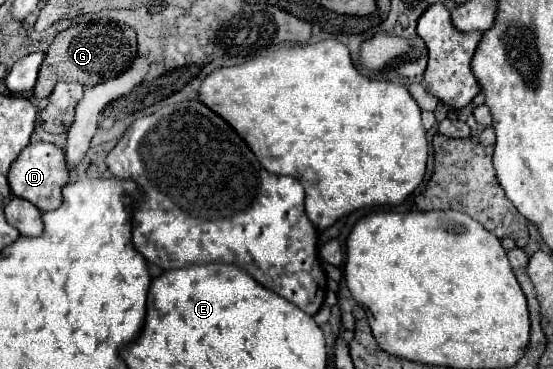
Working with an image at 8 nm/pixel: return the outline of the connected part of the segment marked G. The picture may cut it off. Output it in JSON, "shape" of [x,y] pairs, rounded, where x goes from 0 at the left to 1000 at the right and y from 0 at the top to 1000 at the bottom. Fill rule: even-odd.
{"shape":[[[179,51],[172,62],[128,68],[125,79],[110,84],[89,122],[81,165],[71,187],[71,214],[60,236],[63,263],[89,263],[89,252],[107,220],[136,220],[154,236],[168,236],[197,209],[219,203],[241,171],[244,154],[248,154],[248,106],[237,73],[193,51]]]}

